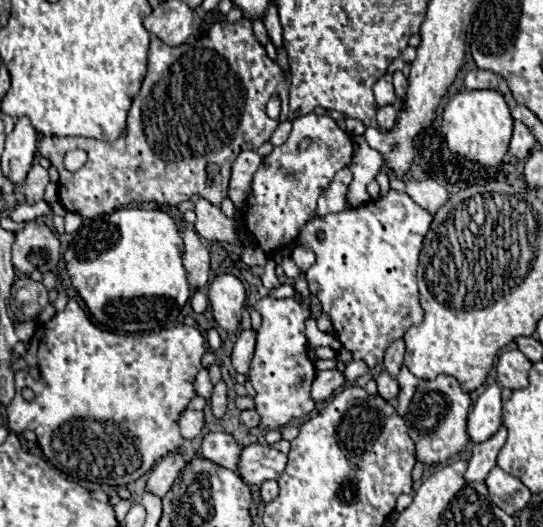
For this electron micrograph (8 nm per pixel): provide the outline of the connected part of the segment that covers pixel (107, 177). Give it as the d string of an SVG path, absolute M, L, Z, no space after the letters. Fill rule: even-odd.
M242 18L238 22L216 22L206 36L176 48L152 36L148 50L148 72L138 96L132 100L128 124L122 136L112 142L80 136L44 136L38 144L38 152L48 158L50 164L60 172L58 196L62 206L70 212L82 214L84 218L110 214L132 202L156 202L176 206L184 200L190 200L194 194L206 198L214 206L220 206L220 202L226 198L230 166L240 150L260 148L264 142L270 140L276 126L288 120L288 86L290 72L284 72L276 60L268 58L264 46L256 40L252 32L252 22L248 18ZM272 94L280 94L282 100L282 112L278 120L266 116L266 102ZM70 150L88 152L88 162L76 172L68 172L64 168L64 154ZM210 162L218 164L220 168L220 172L214 176L212 186L206 184L206 166Z

